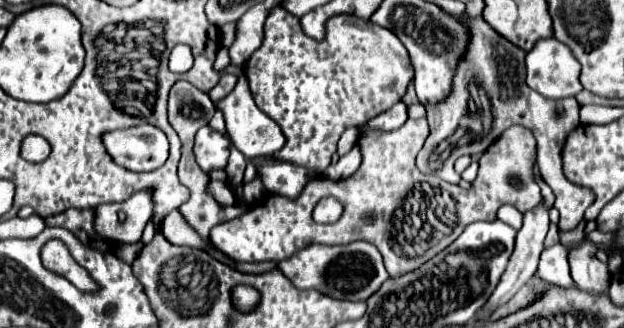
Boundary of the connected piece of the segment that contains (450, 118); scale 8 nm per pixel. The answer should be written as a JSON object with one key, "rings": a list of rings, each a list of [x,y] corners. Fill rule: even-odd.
{"rings":[[[481,16],[473,18],[473,22],[477,22],[477,26],[481,26],[481,34],[477,34],[477,38],[473,38],[473,46],[469,46],[469,58],[461,64],[461,70],[457,70],[457,90],[453,92],[453,98],[447,98],[445,102],[441,102],[441,106],[425,106],[431,134],[425,140],[425,146],[417,156],[417,168],[421,168],[423,174],[431,174],[431,176],[437,176],[449,184],[457,184],[461,178],[453,170],[453,162],[459,156],[483,154],[507,128],[511,128],[515,124],[525,126],[533,132],[533,136],[537,140],[536,161],[539,170],[541,170],[541,176],[551,186],[551,190],[555,194],[553,206],[561,214],[559,224],[557,224],[559,232],[569,232],[569,230],[577,228],[577,224],[583,220],[583,212],[595,200],[595,194],[589,188],[569,182],[565,178],[565,172],[563,172],[563,146],[565,146],[567,136],[575,128],[579,128],[579,102],[575,98],[549,100],[549,98],[543,98],[541,94],[529,90],[529,86],[525,84],[525,52],[519,50],[517,46],[513,46],[511,42],[507,42],[497,32],[493,32]]]}

